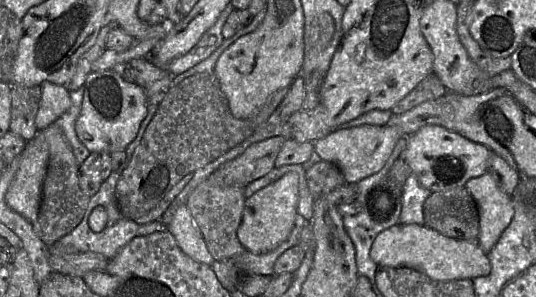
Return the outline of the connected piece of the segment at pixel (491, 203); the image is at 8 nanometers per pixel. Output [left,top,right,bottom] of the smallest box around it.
[465,171,514,254]

